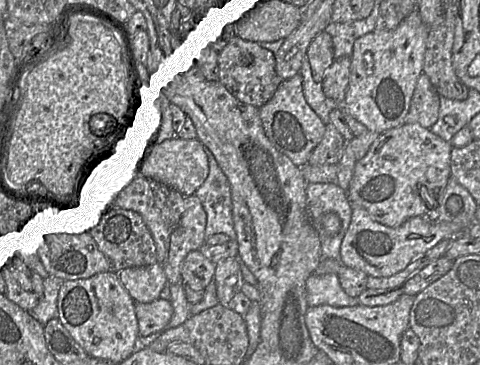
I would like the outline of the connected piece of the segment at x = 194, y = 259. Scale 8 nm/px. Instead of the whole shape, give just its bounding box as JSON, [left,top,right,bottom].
[182,249,215,290]

